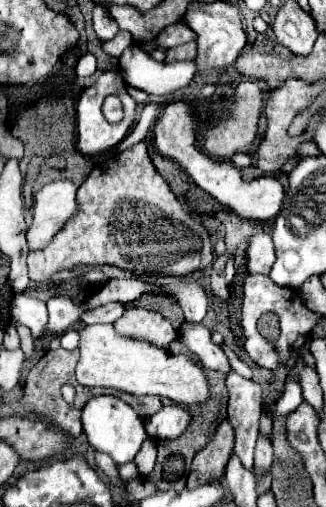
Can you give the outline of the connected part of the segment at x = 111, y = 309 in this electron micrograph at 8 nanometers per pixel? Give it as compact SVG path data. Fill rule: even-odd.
M110 302L110 304L102 304L96 308L86 310L80 316L82 324L108 324L108 322L116 322L124 312L124 304L120 302Z

